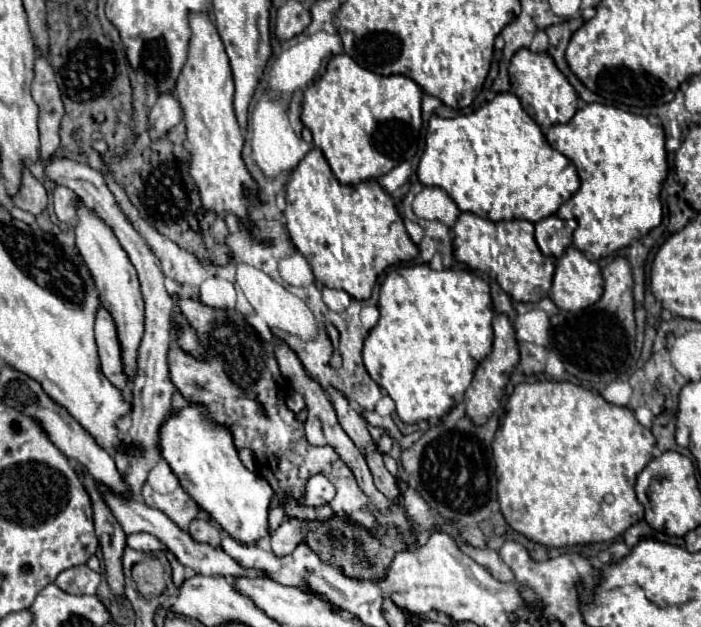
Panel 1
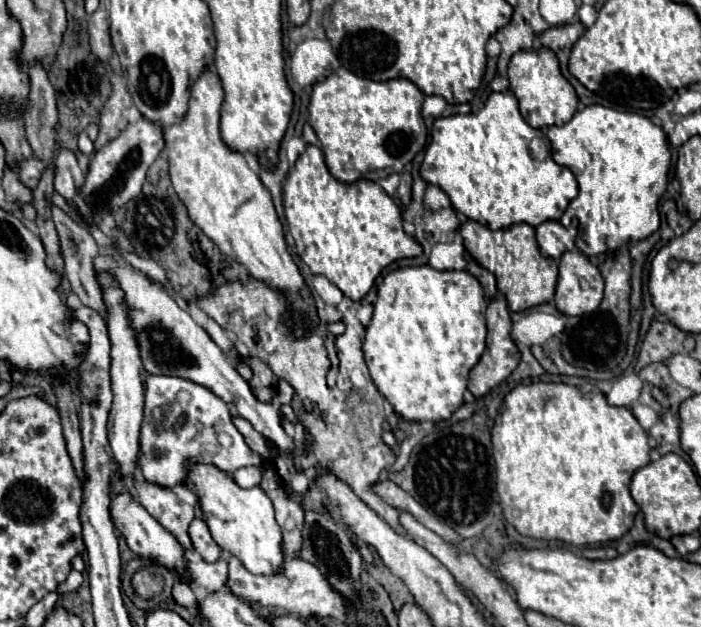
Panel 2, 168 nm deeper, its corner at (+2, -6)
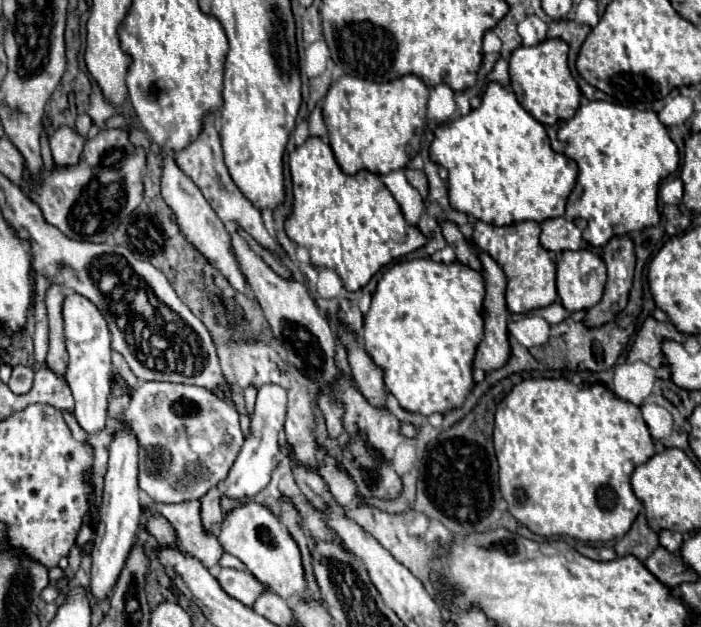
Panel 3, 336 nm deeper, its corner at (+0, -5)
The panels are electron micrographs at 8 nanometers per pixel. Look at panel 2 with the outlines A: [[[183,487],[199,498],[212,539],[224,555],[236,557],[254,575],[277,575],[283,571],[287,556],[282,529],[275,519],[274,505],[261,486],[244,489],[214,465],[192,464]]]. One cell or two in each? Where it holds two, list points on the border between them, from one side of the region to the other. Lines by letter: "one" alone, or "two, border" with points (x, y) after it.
A: one

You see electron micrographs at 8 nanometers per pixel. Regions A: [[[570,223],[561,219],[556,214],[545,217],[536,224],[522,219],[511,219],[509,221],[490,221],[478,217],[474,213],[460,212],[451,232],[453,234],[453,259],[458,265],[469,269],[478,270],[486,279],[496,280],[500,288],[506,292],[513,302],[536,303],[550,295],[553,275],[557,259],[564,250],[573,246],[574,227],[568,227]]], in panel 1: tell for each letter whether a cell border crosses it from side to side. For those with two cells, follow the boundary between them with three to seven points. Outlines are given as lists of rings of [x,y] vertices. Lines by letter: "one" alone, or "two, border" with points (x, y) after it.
A: two, border (534, 224), (534, 239), (537, 247), (547, 256), (553, 256), (556, 259)

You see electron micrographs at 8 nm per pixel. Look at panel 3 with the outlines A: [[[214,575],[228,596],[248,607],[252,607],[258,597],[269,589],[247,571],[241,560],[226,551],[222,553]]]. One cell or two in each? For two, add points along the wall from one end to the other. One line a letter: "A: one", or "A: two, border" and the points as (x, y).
A: two, border (217, 567), (227, 566), (246, 571)

